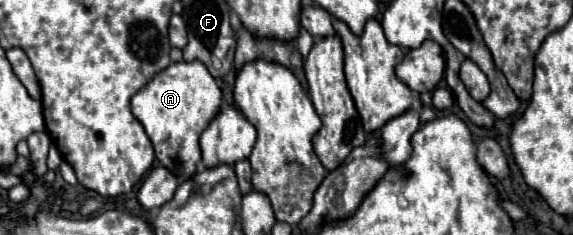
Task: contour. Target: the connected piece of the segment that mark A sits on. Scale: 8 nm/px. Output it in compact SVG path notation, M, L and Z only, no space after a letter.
M200 61L170 63L132 97L132 113L146 129L156 159L164 167L174 169L180 183L196 173L196 165L200 163L200 133L206 129L210 119L214 119L220 105L222 91Z

